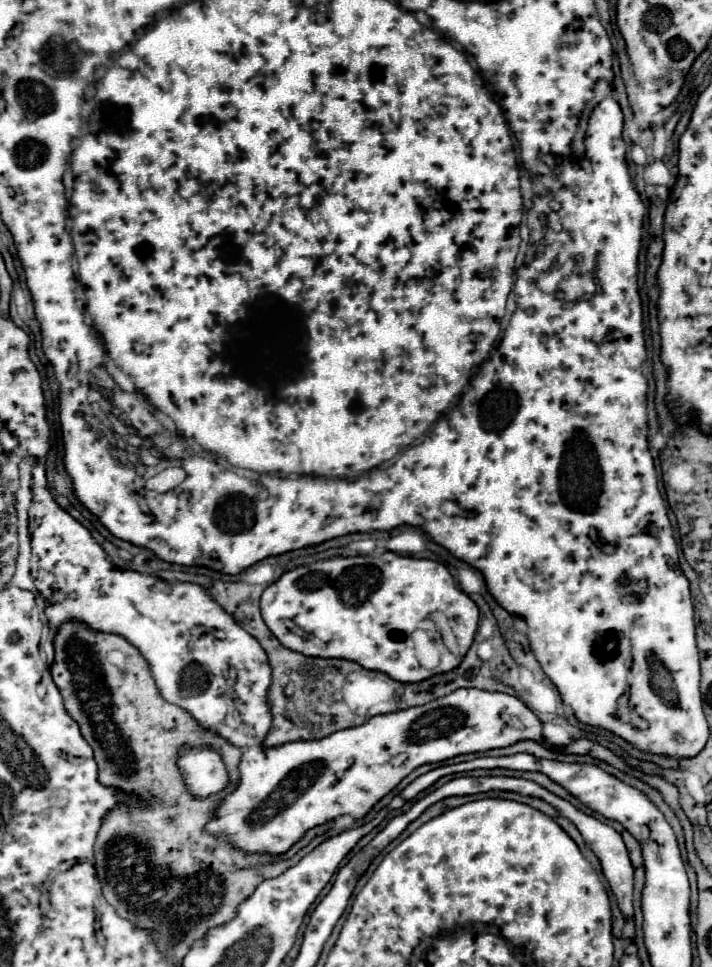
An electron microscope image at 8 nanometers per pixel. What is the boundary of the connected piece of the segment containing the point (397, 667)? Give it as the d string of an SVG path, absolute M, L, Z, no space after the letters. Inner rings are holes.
M384 552L382 556L332 556L284 572L274 584L270 584L262 592L260 598L261 615L265 615L268 628L280 640L282 646L290 650L296 648L298 652L310 656L354 660L368 670L380 670L400 682L416 682L434 676L434 672L428 672L418 664L410 634L418 628L424 616L436 610L448 616L448 622L452 624L456 642L460 646L460 656L444 652L444 660L440 660L440 668L436 668L436 672L448 672L456 668L456 664L460 664L462 656L468 652L478 628L480 612L478 606L456 586L448 568L436 560L418 560L398 556L394 552ZM314 636L320 638L326 646L320 648L316 644L310 644L312 640L316 640Z

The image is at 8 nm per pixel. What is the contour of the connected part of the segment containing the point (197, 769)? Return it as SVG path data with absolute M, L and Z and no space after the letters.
M184 746L176 758L188 792L196 798L208 798L226 788L228 770L222 756L210 746Z

